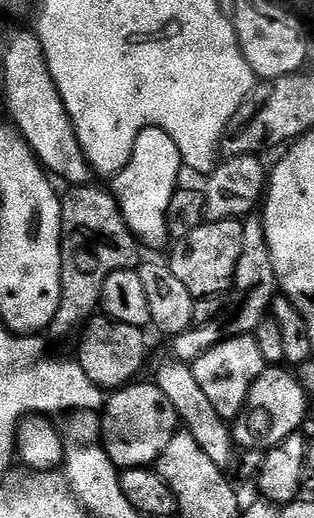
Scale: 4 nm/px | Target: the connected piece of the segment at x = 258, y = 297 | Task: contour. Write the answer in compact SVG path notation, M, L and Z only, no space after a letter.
M253 214L244 220L242 230L242 255L238 258L238 270L230 289L232 304L225 307L222 318L217 318L186 329L182 334L171 337L171 355L184 364L191 366L195 360L202 358L206 350L214 350L218 342L226 342L235 336L246 336L255 333L258 322L269 315L272 301L278 295L278 285L274 274L274 258L270 258L270 246L266 242L266 230L263 219Z

